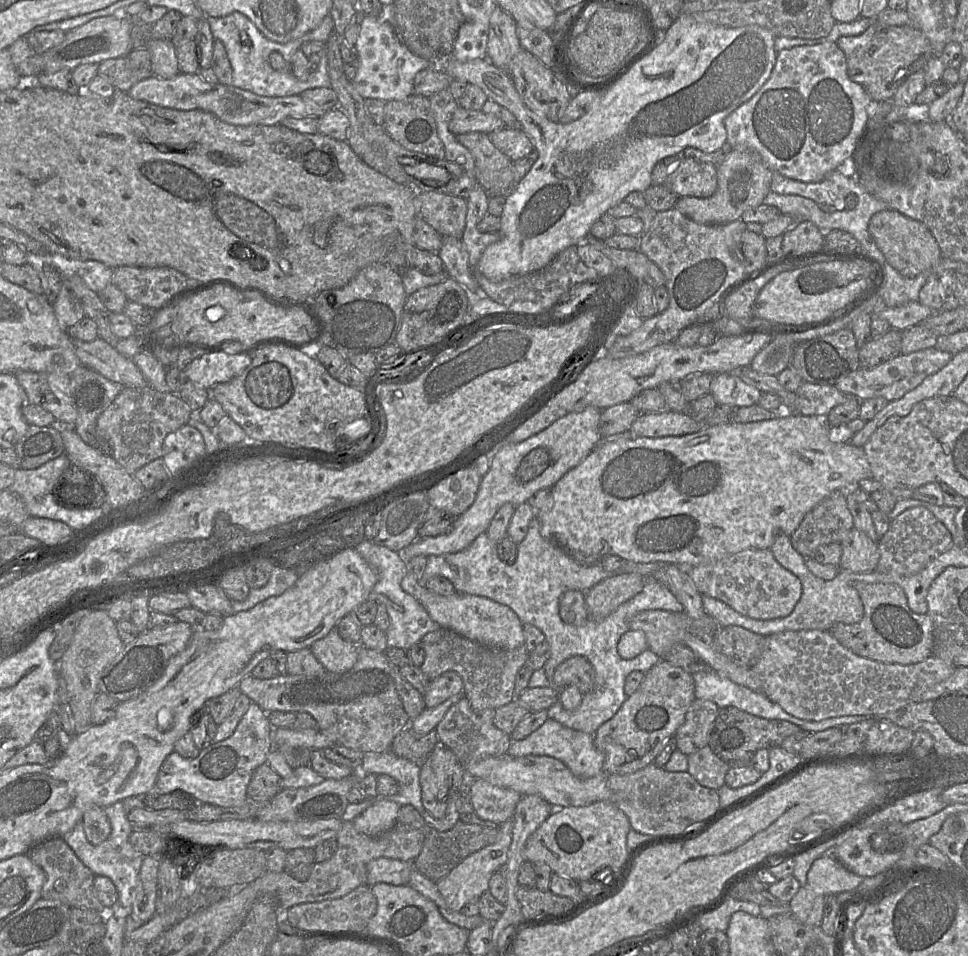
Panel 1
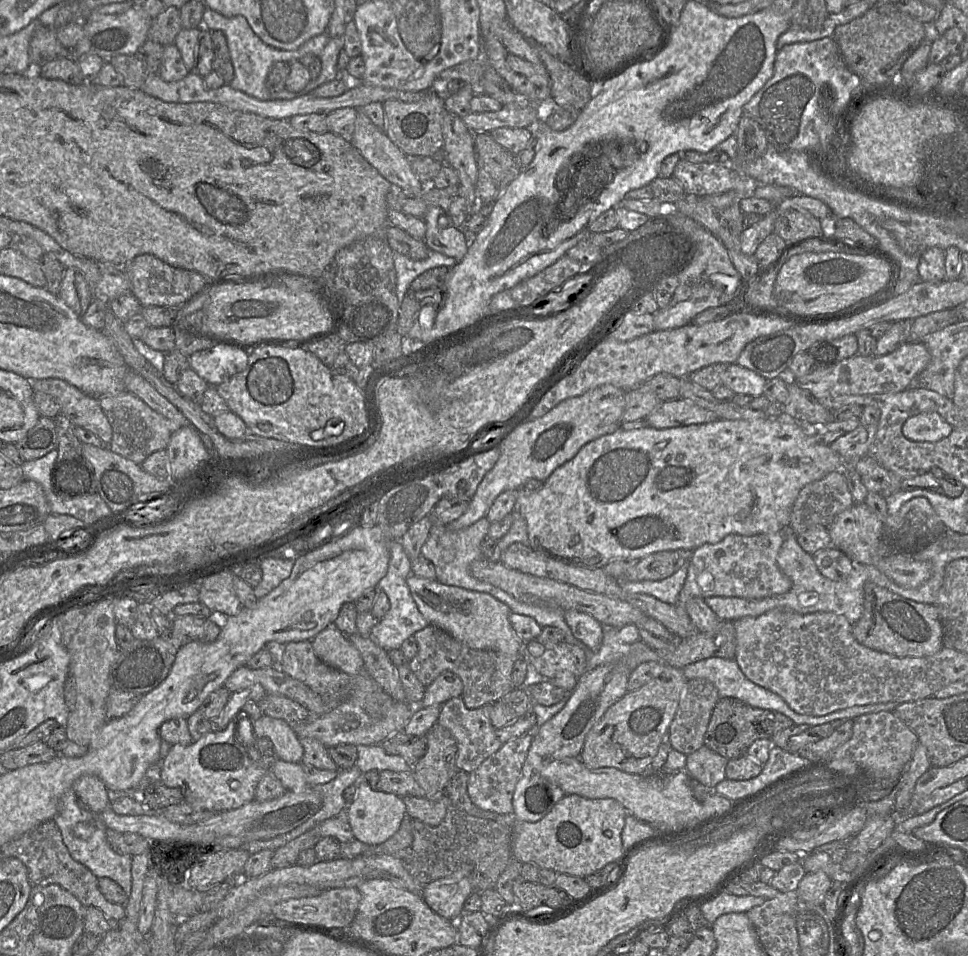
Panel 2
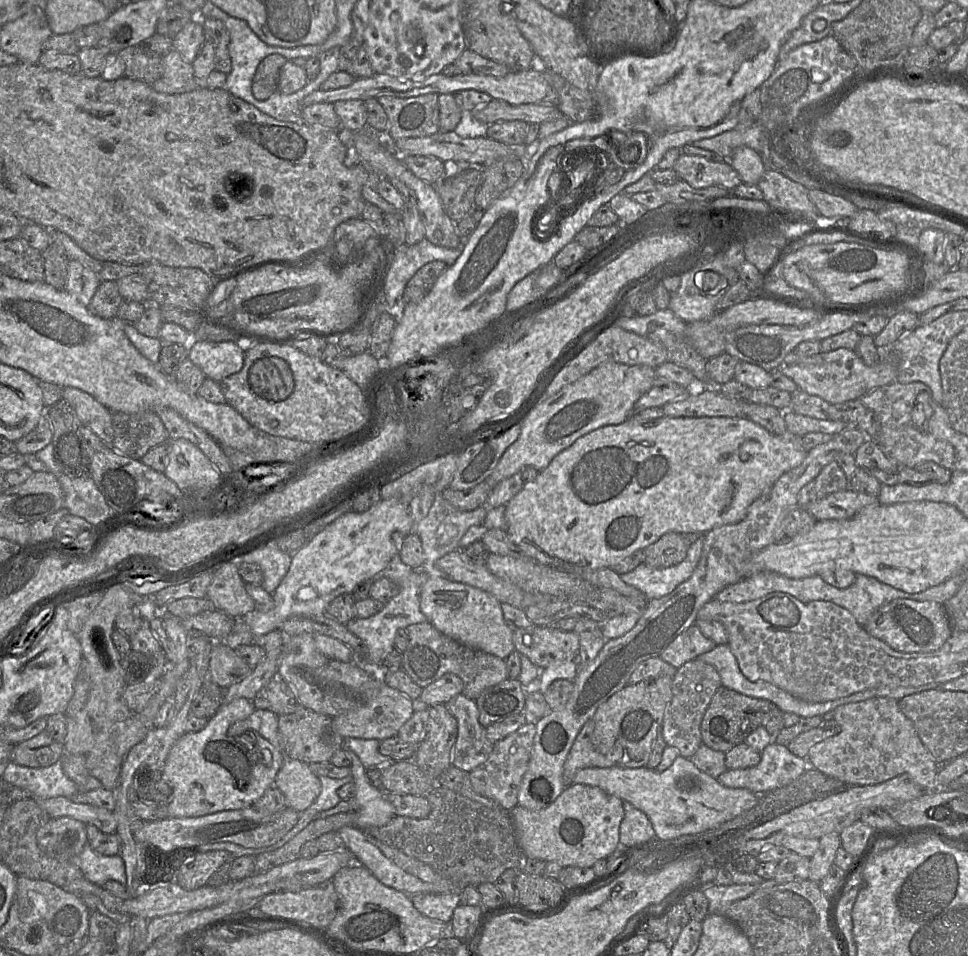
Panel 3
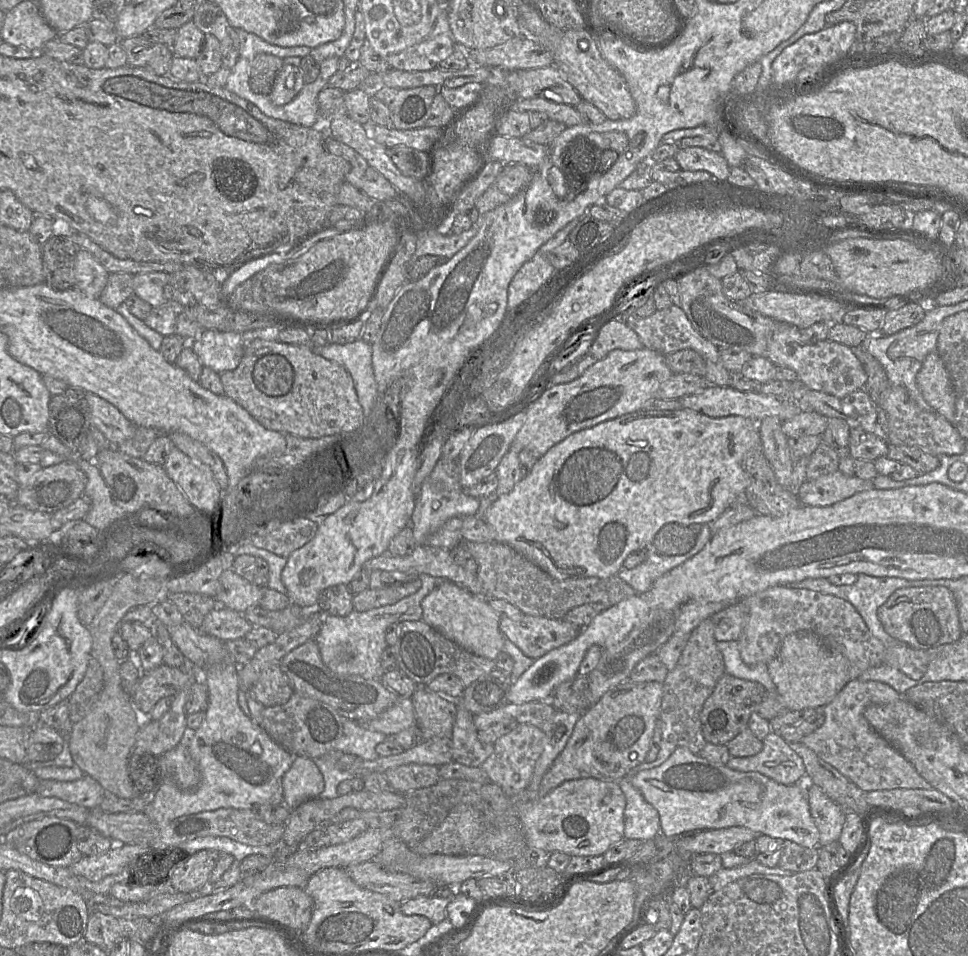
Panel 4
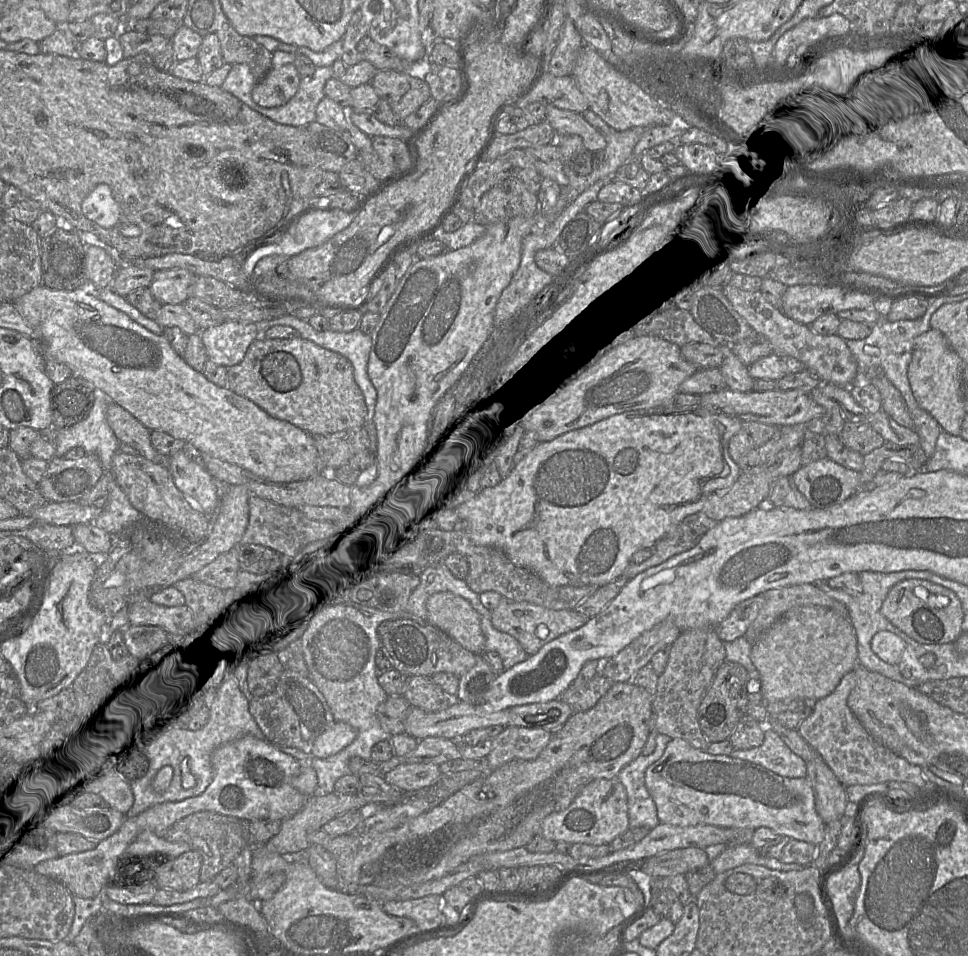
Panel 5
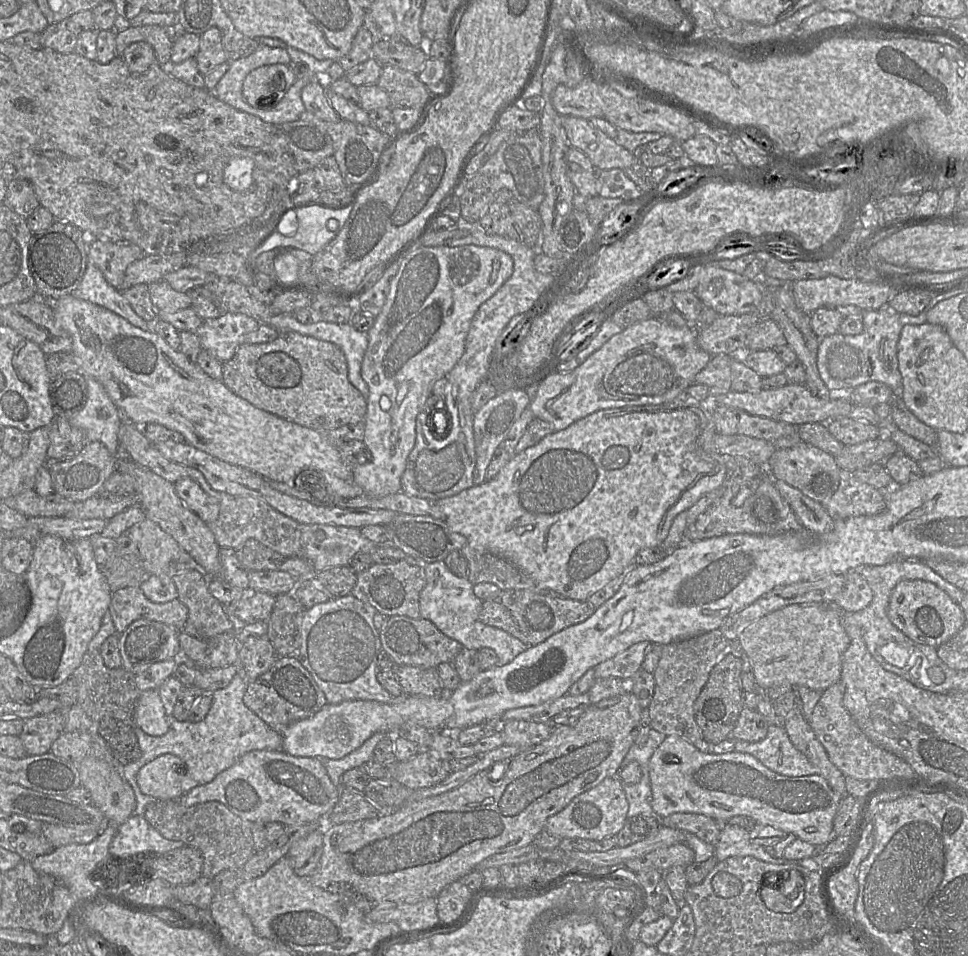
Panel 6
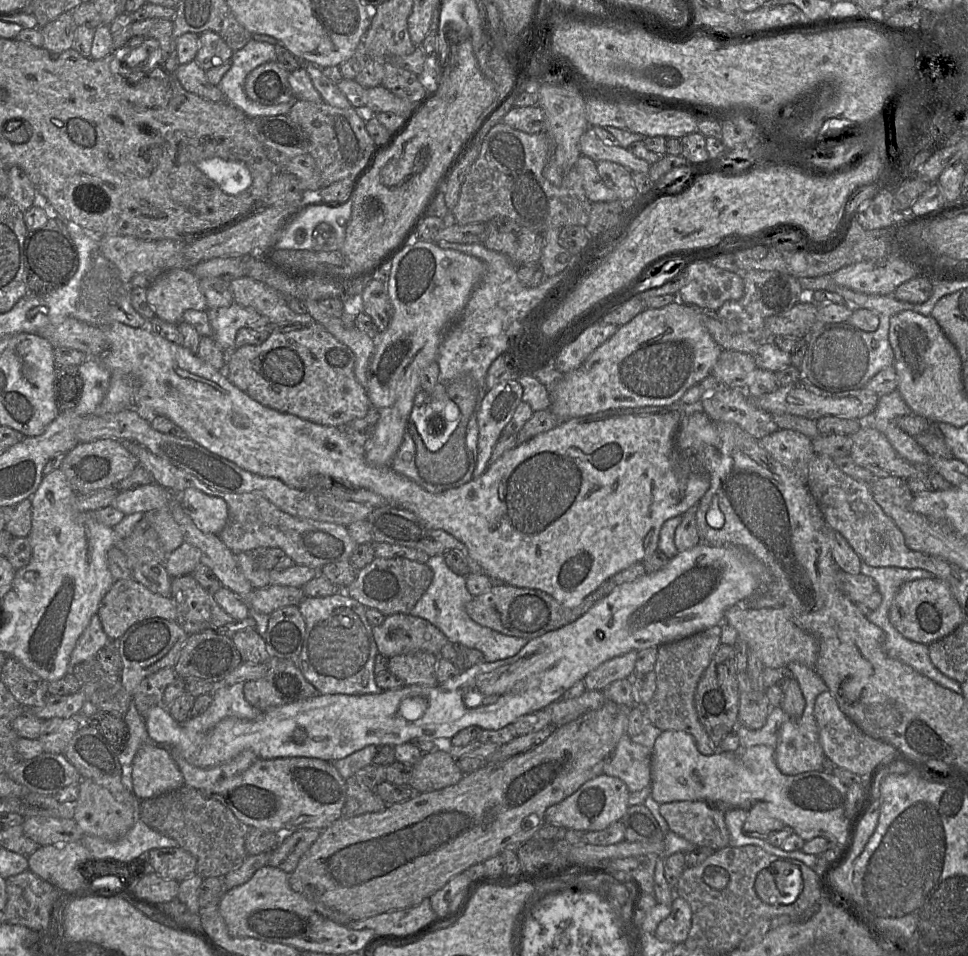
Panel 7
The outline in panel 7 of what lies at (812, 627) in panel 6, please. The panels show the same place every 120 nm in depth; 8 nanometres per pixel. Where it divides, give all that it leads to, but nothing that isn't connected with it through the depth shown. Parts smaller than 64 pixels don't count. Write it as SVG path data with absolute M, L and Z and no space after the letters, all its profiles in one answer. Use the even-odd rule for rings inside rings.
M737 604L724 613L724 621L735 628L738 637L747 643L748 648L761 661L765 668L787 667L792 662L815 669L818 643L809 633L800 629L792 620L791 614L782 607L754 609L746 604Z

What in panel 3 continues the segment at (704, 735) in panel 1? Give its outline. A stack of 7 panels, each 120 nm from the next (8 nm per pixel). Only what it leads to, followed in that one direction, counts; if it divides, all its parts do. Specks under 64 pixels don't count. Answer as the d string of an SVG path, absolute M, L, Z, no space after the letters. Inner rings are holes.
M697 659L684 663L673 675L672 698L664 712L662 734L666 744L676 747L683 757L690 759L702 744L701 722L712 697L721 685L717 670Z

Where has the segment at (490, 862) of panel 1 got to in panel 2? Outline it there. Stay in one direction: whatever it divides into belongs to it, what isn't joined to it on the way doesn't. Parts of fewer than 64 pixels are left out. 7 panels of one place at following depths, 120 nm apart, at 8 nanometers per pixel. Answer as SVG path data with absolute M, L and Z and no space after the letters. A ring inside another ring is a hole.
M462 864L451 875L424 885L420 895L436 914L457 921L463 914L466 899L475 892L471 885L473 870L472 864Z

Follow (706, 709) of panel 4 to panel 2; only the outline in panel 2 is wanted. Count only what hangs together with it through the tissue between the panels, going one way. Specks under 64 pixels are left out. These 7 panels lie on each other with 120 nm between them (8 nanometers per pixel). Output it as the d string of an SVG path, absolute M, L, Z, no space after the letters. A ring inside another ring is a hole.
M720 698L712 711L704 745L728 760L736 759L747 754L755 740L772 739L777 732L793 725L794 722L780 712L754 708L735 698Z

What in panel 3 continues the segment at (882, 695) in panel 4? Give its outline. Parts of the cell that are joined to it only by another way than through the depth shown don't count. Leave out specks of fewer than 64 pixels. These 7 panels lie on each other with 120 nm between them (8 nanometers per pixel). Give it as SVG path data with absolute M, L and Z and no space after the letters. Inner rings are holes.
M873 697L840 705L833 712L841 731L810 748L809 766L846 785L878 785L908 774L921 786L924 793L938 790L939 764L921 741L914 723L900 710L897 700Z

